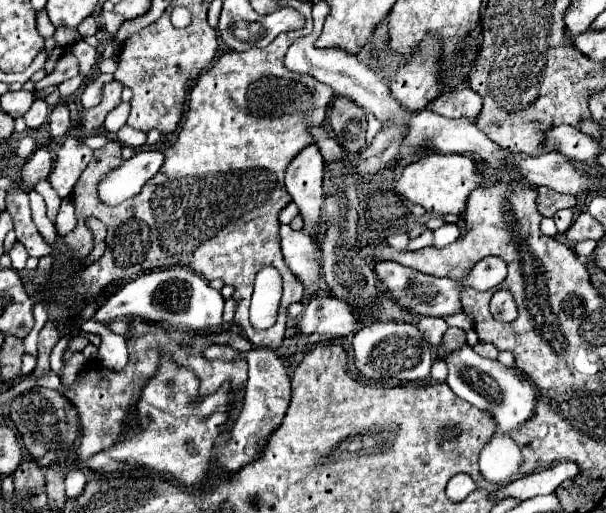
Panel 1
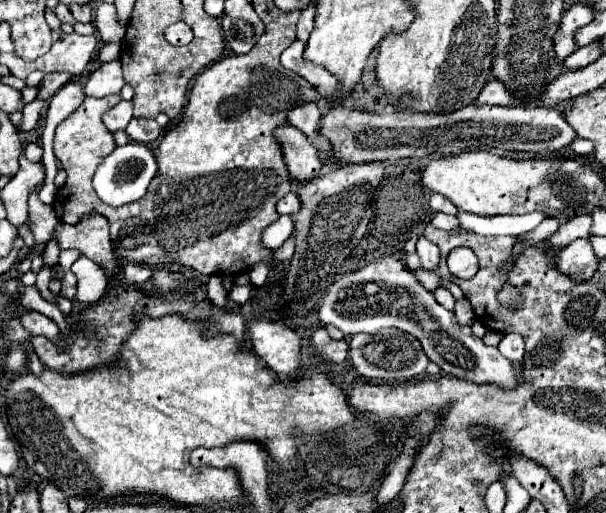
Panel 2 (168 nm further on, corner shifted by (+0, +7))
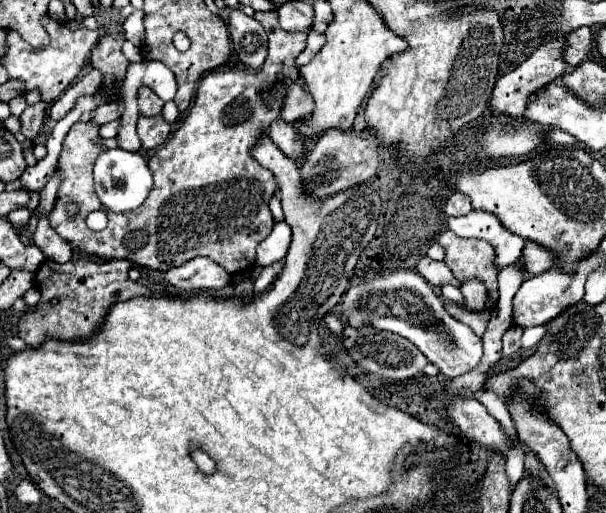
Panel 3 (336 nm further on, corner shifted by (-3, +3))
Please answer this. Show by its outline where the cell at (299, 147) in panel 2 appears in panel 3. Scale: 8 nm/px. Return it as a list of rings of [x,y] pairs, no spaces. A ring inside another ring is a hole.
[[[277,119],[269,127],[269,137],[289,159],[299,161],[305,157],[305,145],[303,145],[303,141],[301,141],[301,137],[293,125],[289,127],[289,123]]]

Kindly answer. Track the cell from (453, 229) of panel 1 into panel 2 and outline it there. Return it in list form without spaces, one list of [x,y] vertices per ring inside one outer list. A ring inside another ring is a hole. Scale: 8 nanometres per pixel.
[[[458,213],[460,227],[474,231],[478,235],[510,235],[518,237],[520,233],[532,231],[544,221],[542,213],[530,213],[530,215],[496,215],[496,217],[480,217],[470,213]]]

